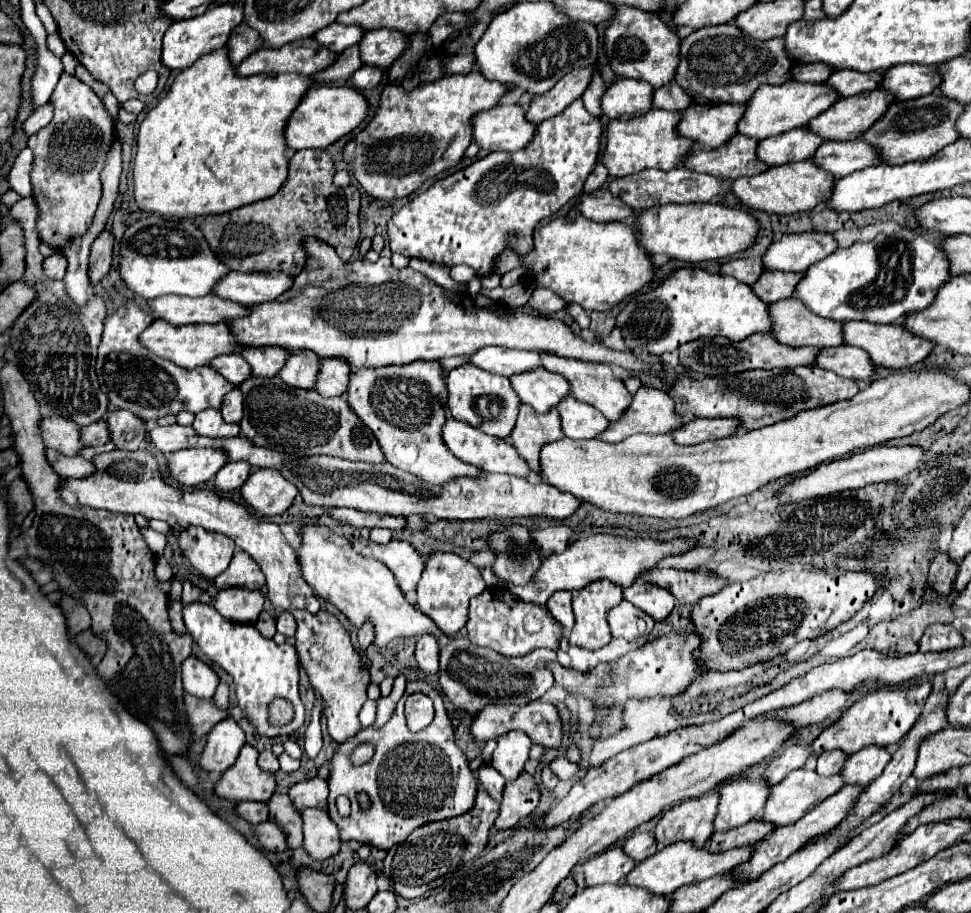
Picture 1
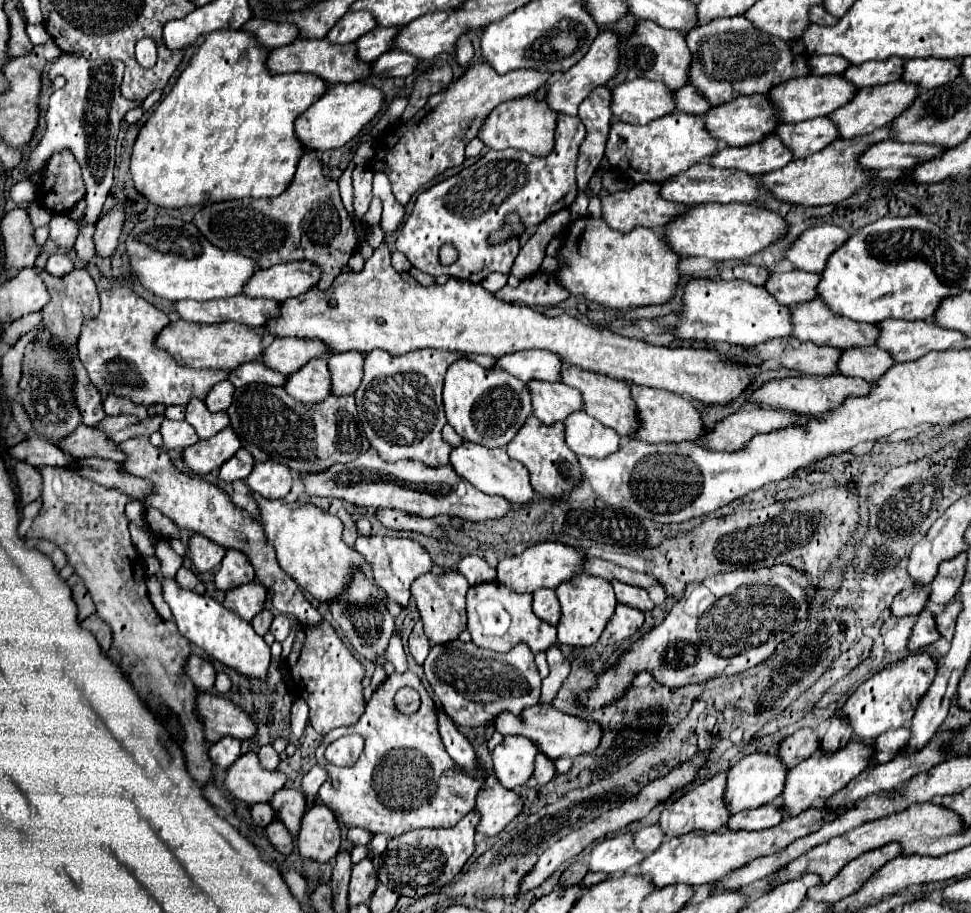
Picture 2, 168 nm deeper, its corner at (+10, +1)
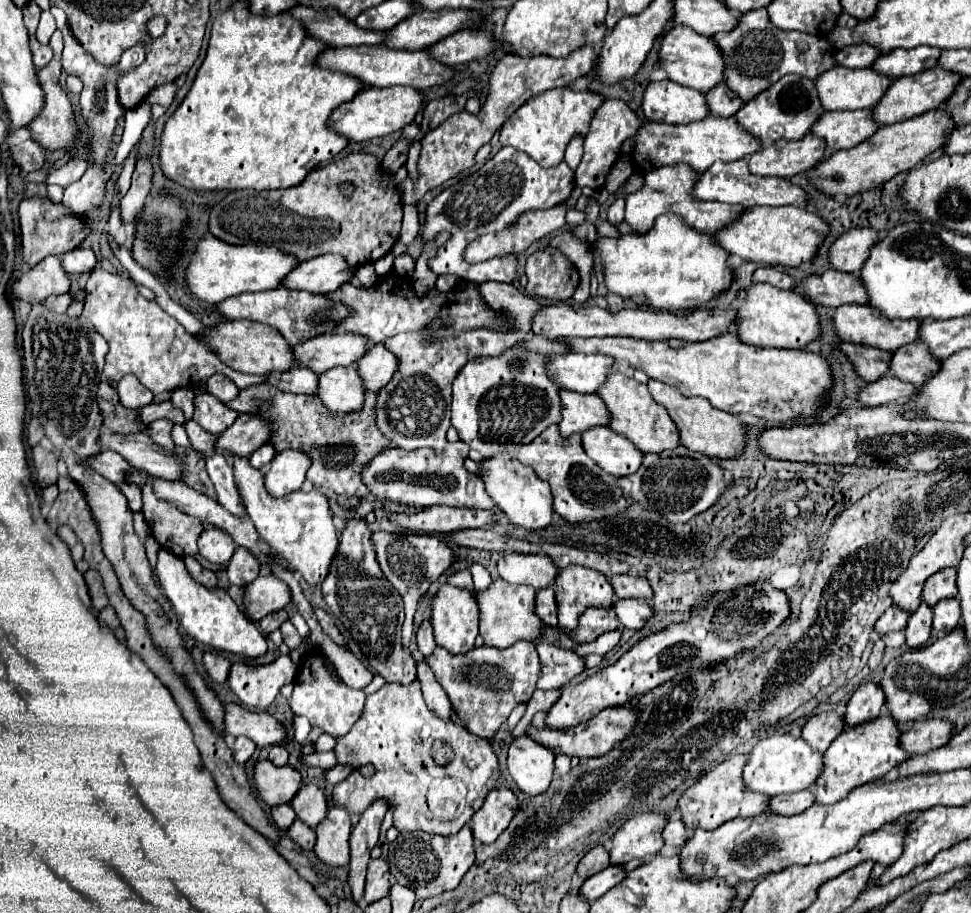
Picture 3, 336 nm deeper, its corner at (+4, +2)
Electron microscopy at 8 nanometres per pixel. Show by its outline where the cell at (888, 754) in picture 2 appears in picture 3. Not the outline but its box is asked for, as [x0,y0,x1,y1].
[900,718,952,754]

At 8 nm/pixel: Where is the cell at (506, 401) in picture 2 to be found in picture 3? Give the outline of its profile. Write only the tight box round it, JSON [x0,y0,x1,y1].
[452,348,560,456]

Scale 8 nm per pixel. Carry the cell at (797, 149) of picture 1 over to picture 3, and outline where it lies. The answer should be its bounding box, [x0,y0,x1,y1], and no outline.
[810,110,878,152]

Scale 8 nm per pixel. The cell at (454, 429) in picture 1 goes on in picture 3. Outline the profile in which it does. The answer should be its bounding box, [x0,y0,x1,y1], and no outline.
[478,454,552,530]

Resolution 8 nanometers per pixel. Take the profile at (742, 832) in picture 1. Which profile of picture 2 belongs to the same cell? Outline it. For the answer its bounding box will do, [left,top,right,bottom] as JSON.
[728,801,784,831]

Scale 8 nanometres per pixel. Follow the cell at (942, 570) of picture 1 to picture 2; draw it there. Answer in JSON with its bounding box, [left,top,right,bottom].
[890,589,928,617]

